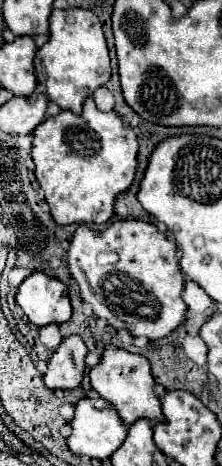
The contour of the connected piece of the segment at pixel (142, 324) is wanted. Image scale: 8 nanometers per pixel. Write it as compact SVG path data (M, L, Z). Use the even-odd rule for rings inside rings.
M118 220L112 222L106 230L92 230L82 224L78 226L70 242L68 268L80 288L82 300L92 304L92 310L98 318L106 318L114 330L128 330L132 336L160 340L178 328L178 324L184 320L184 314L188 310L186 302L182 300L186 278L180 272L176 250L178 250L176 242L170 240L166 234L158 232L158 228L152 222Z

